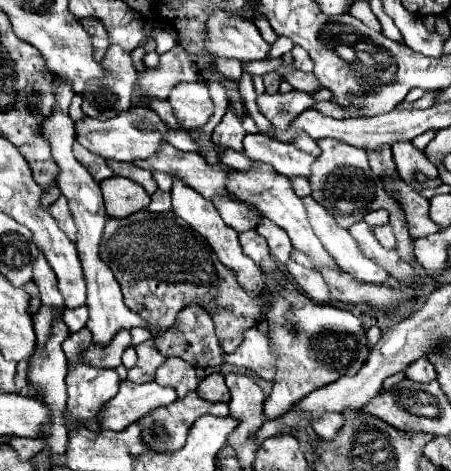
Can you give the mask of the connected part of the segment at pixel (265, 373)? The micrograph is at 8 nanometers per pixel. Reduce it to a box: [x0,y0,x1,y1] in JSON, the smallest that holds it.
[224,325,276,381]

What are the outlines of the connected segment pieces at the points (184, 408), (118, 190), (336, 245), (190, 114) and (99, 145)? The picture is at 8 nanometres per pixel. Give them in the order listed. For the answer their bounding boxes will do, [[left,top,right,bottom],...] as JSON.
[[138,391,228,453],[100,177,150,217],[302,197,388,283],[168,81,214,131],[76,107,164,161]]

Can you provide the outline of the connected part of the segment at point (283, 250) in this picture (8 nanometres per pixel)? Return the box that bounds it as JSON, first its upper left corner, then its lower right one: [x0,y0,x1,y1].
[256,219,294,264]

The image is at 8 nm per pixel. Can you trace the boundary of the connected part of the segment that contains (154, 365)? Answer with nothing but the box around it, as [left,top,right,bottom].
[128,339,166,383]

